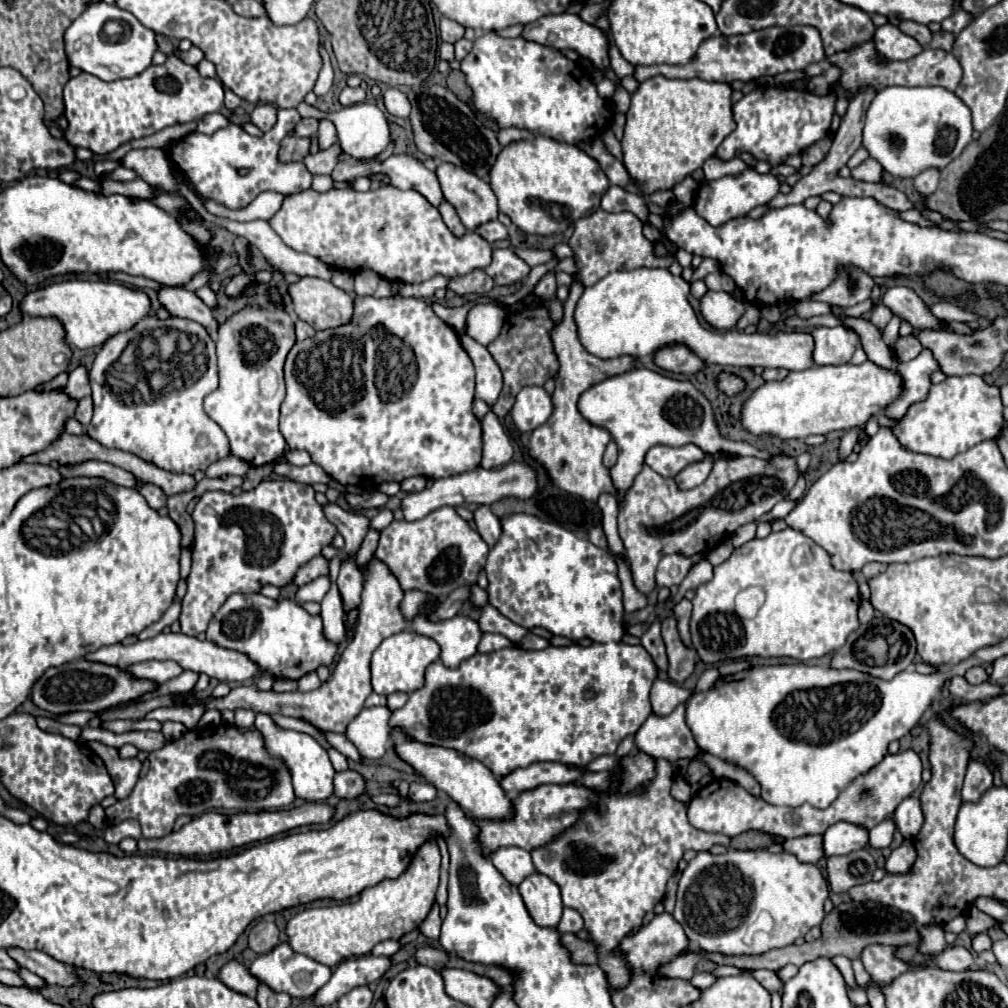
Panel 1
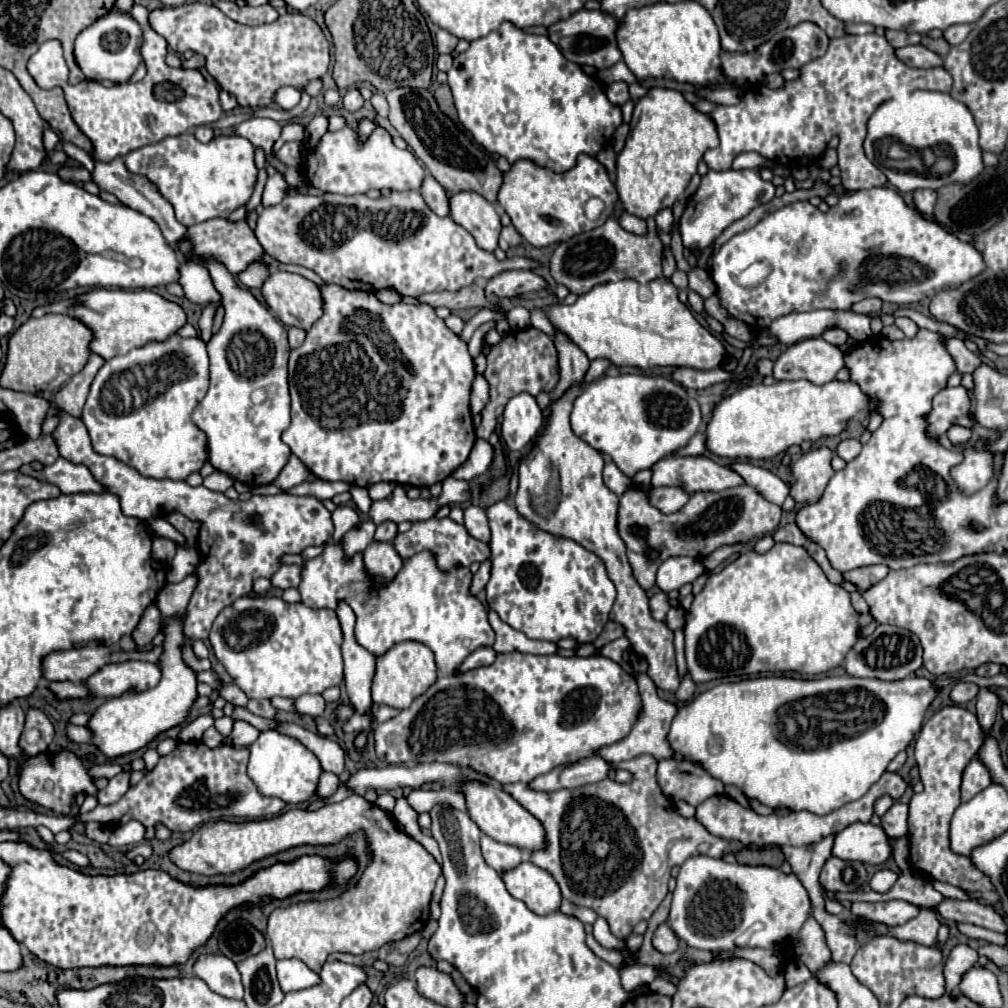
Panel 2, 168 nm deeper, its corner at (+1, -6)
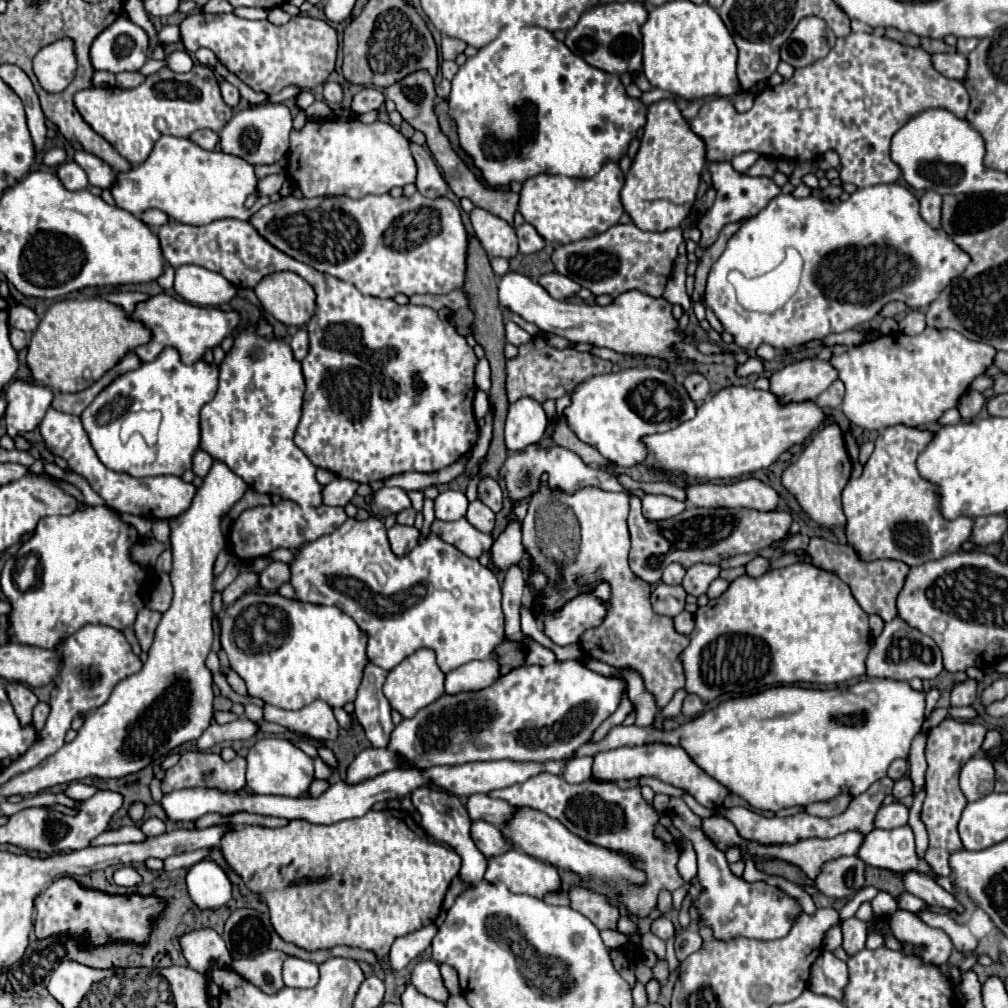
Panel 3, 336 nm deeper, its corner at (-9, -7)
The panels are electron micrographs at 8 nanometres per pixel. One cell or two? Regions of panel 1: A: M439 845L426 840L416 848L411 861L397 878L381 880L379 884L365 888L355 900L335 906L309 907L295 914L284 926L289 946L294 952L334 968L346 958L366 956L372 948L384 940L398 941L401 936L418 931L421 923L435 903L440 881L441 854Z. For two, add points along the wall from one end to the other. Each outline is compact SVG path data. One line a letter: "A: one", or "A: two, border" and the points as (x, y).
A: one

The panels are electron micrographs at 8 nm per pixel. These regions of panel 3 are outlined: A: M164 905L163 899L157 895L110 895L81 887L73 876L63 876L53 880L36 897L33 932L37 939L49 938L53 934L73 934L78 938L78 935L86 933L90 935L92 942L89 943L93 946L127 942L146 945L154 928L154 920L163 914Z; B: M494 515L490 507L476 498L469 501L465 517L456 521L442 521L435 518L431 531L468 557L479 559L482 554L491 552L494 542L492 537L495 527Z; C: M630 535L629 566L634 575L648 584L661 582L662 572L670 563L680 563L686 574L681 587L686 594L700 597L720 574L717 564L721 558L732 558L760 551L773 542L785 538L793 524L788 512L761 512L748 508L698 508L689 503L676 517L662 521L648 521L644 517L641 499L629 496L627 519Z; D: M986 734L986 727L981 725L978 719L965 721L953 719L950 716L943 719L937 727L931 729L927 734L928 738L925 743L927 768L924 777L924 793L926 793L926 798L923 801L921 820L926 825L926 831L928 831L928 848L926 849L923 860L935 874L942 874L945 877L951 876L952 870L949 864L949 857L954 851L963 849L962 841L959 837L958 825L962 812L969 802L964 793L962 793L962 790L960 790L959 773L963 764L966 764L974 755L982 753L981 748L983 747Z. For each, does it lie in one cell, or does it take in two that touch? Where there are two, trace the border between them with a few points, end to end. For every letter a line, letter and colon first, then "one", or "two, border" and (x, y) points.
A: one
B: two, border (465, 517), (472, 525), (491, 534)
C: two, border (716, 564), (697, 563), (686, 570)
D: one

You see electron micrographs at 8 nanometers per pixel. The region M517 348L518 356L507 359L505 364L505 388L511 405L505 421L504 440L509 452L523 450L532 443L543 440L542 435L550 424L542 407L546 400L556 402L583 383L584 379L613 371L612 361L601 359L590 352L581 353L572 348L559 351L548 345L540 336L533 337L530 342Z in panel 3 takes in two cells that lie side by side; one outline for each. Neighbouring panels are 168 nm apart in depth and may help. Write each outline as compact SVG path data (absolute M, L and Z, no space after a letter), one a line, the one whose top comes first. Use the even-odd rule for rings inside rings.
M540 336L533 337L530 342L520 345L518 356L507 359L505 364L505 388L508 401L516 403L521 397L530 397L543 404L546 400L560 399L566 393L571 392L584 379L595 375L608 374L613 370L613 362L601 359L590 352L580 352L576 349L564 349L563 351L548 345Z
M521 397L516 403L509 406L504 428L504 440L506 448L509 452L523 450L532 443L540 442L543 440L542 435L550 424L546 417L542 404L538 403L530 397Z

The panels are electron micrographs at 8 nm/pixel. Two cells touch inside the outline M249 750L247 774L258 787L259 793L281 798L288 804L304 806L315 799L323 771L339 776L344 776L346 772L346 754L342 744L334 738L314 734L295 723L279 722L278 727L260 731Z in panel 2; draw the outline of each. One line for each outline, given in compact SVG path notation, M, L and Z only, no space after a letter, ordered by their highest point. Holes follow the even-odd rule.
M279 722L279 726L275 729L300 740L320 760L322 771L344 776L345 750L334 738L314 734L295 723Z
M275 728L260 731L253 745L249 746L250 759L247 774L254 781L260 794L281 798L288 804L304 806L317 797L320 776L323 773L320 760L300 740Z

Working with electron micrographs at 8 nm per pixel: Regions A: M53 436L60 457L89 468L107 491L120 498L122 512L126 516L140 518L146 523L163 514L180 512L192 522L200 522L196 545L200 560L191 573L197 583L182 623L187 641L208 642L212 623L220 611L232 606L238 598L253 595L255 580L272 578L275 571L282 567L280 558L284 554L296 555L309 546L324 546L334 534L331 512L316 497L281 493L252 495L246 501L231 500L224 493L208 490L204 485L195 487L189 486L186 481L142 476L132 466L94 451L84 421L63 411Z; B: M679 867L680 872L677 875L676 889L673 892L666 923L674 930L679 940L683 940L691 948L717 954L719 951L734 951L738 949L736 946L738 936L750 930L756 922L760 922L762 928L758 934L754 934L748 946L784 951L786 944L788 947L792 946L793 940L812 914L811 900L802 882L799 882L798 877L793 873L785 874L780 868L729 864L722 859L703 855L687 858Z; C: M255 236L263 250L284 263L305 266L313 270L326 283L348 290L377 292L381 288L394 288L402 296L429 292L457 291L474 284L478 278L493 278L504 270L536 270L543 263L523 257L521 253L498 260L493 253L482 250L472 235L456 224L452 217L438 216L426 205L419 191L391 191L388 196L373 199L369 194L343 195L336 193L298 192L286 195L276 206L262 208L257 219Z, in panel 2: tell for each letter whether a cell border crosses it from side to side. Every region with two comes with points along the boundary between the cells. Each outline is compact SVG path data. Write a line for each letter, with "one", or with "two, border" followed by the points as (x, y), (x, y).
A: one
B: one
C: one

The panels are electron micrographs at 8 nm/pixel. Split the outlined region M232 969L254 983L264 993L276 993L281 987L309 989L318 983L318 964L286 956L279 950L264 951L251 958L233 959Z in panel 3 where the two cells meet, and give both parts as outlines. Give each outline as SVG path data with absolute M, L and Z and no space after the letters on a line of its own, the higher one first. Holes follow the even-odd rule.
M269 950L251 958L233 959L231 966L261 991L271 994L285 986L283 964L286 959L283 951Z
M287 956L283 964L283 982L285 986L309 989L315 987L318 978L319 969L317 963L295 956Z

